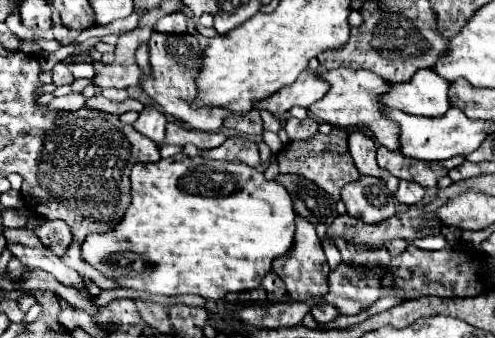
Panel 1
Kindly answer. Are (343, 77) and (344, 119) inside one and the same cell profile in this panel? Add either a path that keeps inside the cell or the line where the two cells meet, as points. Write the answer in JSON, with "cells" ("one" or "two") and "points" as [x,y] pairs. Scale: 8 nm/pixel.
{"cells":"one","points":[[350,95]]}

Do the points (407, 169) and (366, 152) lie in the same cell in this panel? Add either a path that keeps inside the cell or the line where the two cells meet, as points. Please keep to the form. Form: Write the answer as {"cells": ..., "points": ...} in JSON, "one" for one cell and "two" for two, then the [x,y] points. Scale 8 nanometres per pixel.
{"cells":"two","points":[[378,145],[376,156],[378,166],[391,172],[399,180]]}

